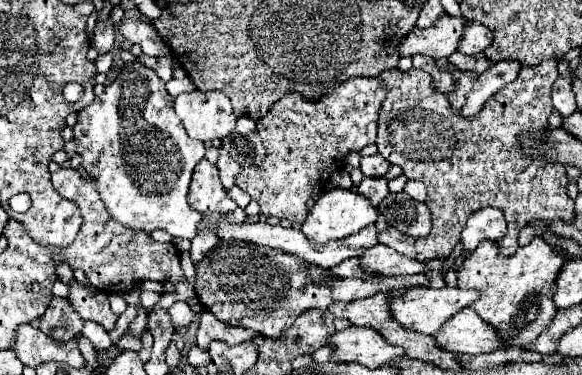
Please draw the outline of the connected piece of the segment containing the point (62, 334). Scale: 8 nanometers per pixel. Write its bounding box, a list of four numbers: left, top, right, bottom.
[40,297,84,341]

